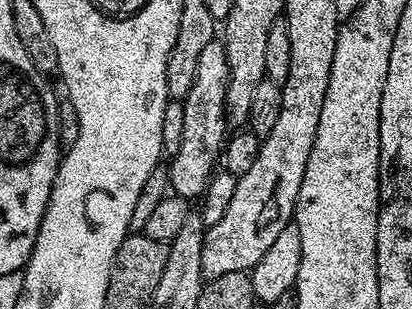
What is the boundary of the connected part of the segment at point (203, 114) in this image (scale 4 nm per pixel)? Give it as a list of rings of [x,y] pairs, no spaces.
[[[215,41],[200,52],[200,61],[196,65],[196,81],[192,81],[192,89],[188,89],[185,100],[182,103],[184,109],[184,137],[180,137],[180,149],[169,160],[170,191],[187,201],[201,200],[206,194],[209,185],[220,160],[223,158],[223,148],[228,140],[226,126],[226,86],[228,85],[228,57],[226,48],[221,42]]]

